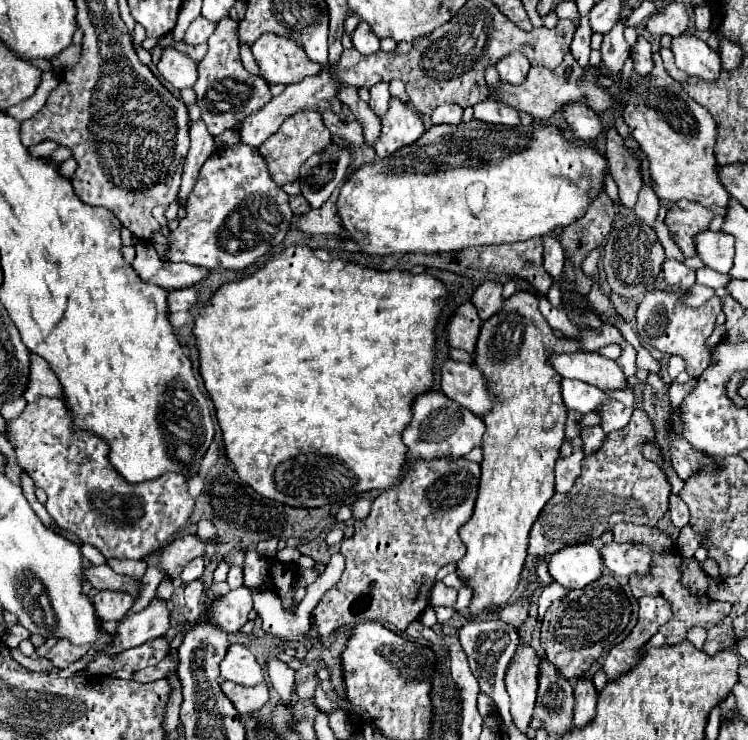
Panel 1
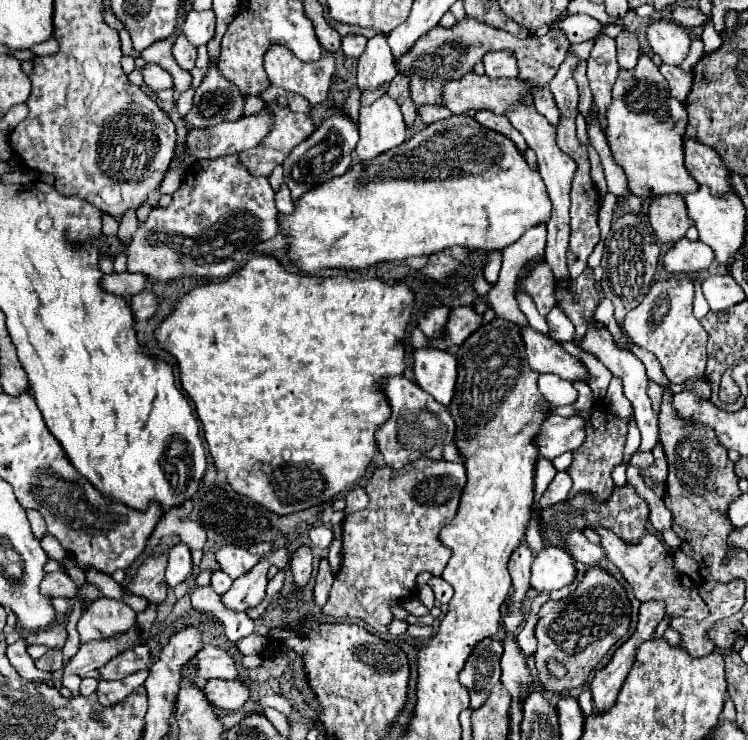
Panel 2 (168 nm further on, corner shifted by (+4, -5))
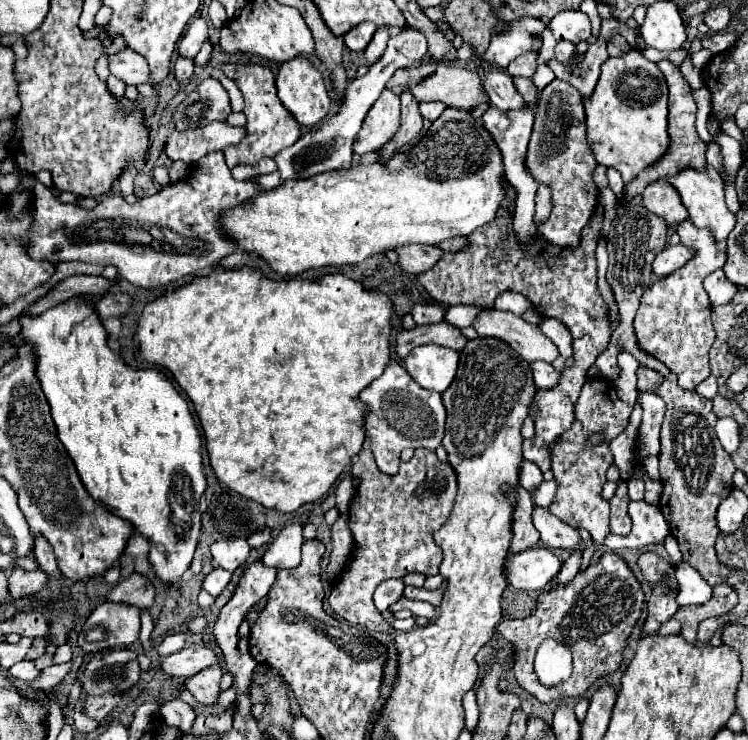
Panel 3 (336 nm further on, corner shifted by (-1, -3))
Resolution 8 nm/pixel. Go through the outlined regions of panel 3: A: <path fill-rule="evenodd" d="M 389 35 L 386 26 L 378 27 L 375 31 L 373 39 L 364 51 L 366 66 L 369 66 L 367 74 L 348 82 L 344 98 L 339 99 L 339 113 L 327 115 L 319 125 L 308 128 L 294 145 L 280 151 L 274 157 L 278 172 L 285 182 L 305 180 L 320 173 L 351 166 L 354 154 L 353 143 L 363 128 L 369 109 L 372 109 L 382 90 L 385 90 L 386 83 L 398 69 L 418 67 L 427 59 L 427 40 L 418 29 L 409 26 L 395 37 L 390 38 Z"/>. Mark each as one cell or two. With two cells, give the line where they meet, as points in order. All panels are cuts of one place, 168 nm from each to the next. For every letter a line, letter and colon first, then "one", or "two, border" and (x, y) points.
A: two, border (390, 38), (380, 58), (369, 66)

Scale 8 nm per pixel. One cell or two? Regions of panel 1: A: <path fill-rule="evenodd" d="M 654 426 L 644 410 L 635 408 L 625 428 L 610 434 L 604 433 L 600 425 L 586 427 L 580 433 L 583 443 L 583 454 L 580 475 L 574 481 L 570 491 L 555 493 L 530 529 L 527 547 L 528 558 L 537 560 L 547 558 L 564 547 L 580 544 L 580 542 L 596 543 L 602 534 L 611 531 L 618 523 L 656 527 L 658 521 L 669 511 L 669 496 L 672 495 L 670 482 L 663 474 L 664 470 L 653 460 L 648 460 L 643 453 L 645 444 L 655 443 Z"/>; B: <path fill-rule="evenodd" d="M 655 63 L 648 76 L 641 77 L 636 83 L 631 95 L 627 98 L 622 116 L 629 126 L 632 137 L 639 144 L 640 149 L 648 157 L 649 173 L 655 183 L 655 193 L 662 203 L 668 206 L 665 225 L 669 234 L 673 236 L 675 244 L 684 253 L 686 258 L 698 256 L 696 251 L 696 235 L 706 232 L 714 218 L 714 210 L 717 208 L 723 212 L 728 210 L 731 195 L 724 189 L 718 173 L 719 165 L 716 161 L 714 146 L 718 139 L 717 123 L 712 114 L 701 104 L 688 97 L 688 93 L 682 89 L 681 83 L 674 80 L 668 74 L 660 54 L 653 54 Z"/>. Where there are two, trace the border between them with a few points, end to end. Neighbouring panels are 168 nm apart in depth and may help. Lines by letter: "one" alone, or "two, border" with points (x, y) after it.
A: two, border (607, 435), (599, 449), (585, 457)
B: two, border (669, 204), (678, 200), (688, 199), (713, 211)

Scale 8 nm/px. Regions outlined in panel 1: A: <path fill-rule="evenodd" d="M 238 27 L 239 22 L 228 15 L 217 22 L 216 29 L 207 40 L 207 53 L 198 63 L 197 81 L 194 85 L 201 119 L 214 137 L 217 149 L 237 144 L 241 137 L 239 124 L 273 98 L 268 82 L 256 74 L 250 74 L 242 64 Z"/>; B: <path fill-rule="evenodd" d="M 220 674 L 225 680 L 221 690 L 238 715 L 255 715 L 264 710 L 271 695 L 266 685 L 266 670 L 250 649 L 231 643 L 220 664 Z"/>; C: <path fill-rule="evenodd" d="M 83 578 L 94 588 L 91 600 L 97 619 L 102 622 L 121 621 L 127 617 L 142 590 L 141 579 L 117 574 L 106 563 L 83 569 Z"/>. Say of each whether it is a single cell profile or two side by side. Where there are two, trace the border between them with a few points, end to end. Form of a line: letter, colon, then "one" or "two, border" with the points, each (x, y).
A: two, border (238, 127), (227, 128), (214, 137)
B: two, border (225, 681), (231, 680), (248, 686), (262, 681), (265, 682)
C: two, border (95, 592), (97, 590), (121, 590), (129, 594), (134, 600)

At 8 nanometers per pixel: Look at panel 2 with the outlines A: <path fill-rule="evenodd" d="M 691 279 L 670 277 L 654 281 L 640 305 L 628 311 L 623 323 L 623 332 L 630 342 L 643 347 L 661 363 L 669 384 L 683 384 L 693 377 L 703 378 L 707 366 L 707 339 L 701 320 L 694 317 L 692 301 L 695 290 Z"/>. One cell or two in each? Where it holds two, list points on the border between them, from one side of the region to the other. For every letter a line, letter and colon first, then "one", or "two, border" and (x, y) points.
A: one

